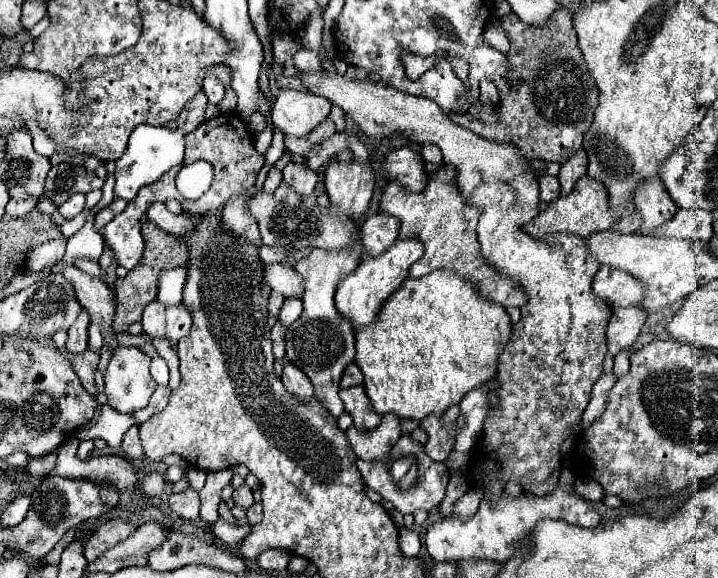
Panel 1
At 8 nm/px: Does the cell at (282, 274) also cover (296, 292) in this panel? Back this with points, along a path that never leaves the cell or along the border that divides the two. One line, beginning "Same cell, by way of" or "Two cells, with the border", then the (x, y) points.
Same cell, by way of (288, 286)

